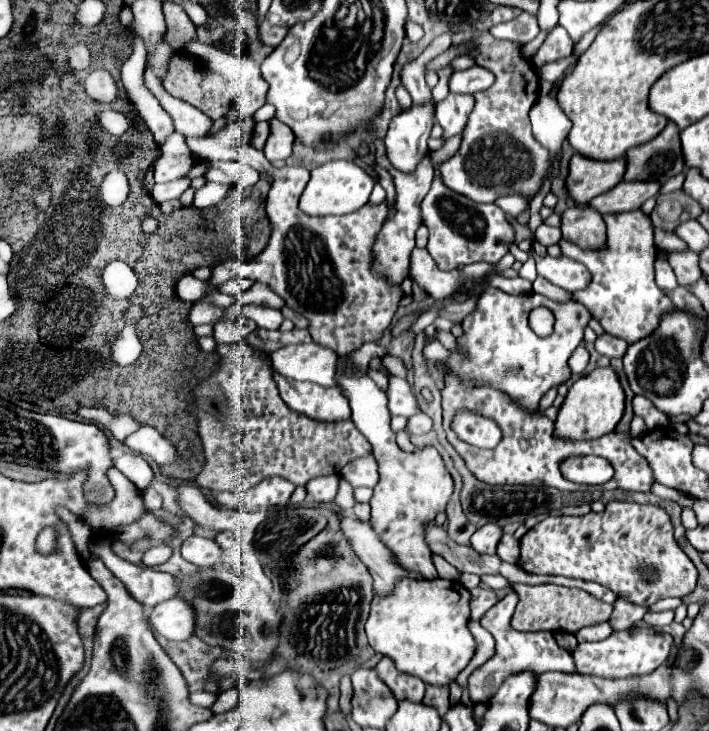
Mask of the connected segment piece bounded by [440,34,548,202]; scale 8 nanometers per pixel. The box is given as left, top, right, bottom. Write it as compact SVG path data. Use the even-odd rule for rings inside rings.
M490 34L472 38L476 50L470 52L476 64L490 68L496 82L478 94L476 104L464 128L460 150L442 164L442 182L446 188L460 192L474 202L494 202L504 194L536 194L540 180L548 168L548 150L536 142L530 130L528 112L538 98L538 76L530 68L530 62L522 56L522 46L508 40L496 40ZM472 154L472 170L470 170Z

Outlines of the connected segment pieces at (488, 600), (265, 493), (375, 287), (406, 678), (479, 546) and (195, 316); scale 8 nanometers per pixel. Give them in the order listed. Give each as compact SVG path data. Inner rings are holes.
M474 588L470 590L472 600L470 600L470 610L472 610L472 618L480 620L480 616L484 616L484 612L490 608L490 604L496 602L496 592L490 588Z
M270 476L266 480L262 480L262 484L254 486L254 496L260 508L268 508L268 506L286 506L292 492L294 492L294 484L280 478L280 476Z
M284 166L284 168L272 168L270 170L270 176L274 178L274 182L272 182L272 188L270 188L270 192L268 192L268 200L266 200L266 214L268 214L268 220L270 220L270 240L268 240L268 244L266 244L266 248L256 256L256 258L252 258L252 260L248 260L248 262L242 262L240 264L240 268L238 268L238 274L234 274L234 276L244 276L244 278L250 278L250 280L254 280L254 282L262 282L262 284L268 284L278 296L282 296L284 298L284 302L290 306L290 308L294 308L296 312L300 312L300 314L304 314L308 320L310 320L310 334L312 334L312 338L314 338L314 342L316 344L322 344L322 346L326 346L326 348L332 348L336 354L348 354L348 352L352 352L352 350L356 350L358 346L362 346L364 342L368 342L368 340L376 340L378 338L378 334L382 334L382 332L386 332L388 330L388 326L390 326L390 322L392 322L392 318L394 318L394 314L396 314L396 310L398 310L398 304L400 304L400 300L402 300L402 296L404 296L404 292L402 292L402 288L398 286L398 284L390 284L388 280L384 280L382 276L378 276L376 272L374 272L374 238L378 236L378 232L380 232L380 228L382 228L382 220L386 218L386 202L384 204L380 204L380 206L370 206L370 204L366 204L366 208L360 208L358 212L352 212L350 216L326 216L326 218L314 218L314 216L306 216L304 212L300 212L300 208L298 208L298 198L300 198L300 194L302 194L302 190L306 188L306 184L308 184L308 180L310 180L310 172L306 170L306 168L302 168L302 166Z
M384 656L378 662L376 670L378 670L378 676L382 676L382 680L390 686L396 700L422 702L422 698L424 698L424 682L418 676L410 676L406 672L400 672L396 668L396 664L388 656Z
M484 524L472 534L470 546L478 554L494 554L500 536L502 536L502 528L498 524Z
M194 302L192 310L190 310L190 322L194 326L200 324L216 324L220 318L224 316L224 312L212 304L202 304L202 302Z

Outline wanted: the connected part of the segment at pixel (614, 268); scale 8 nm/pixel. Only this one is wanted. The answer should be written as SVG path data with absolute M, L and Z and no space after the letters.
M632 210L606 214L604 222L608 226L606 250L586 252L566 240L560 240L558 244L564 256L582 262L592 274L592 284L580 292L574 292L574 300L582 302L606 332L626 340L628 344L634 344L650 336L660 326L662 314L674 312L674 304L654 284L654 260L658 250L654 244L654 226L650 216L642 210Z

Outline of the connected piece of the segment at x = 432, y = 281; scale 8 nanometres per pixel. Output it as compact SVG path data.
M415 247L410 258L410 276L420 284L420 288L432 298L450 296L463 280L480 278L495 268L495 264L478 262L464 266L463 270L440 270L426 248Z

